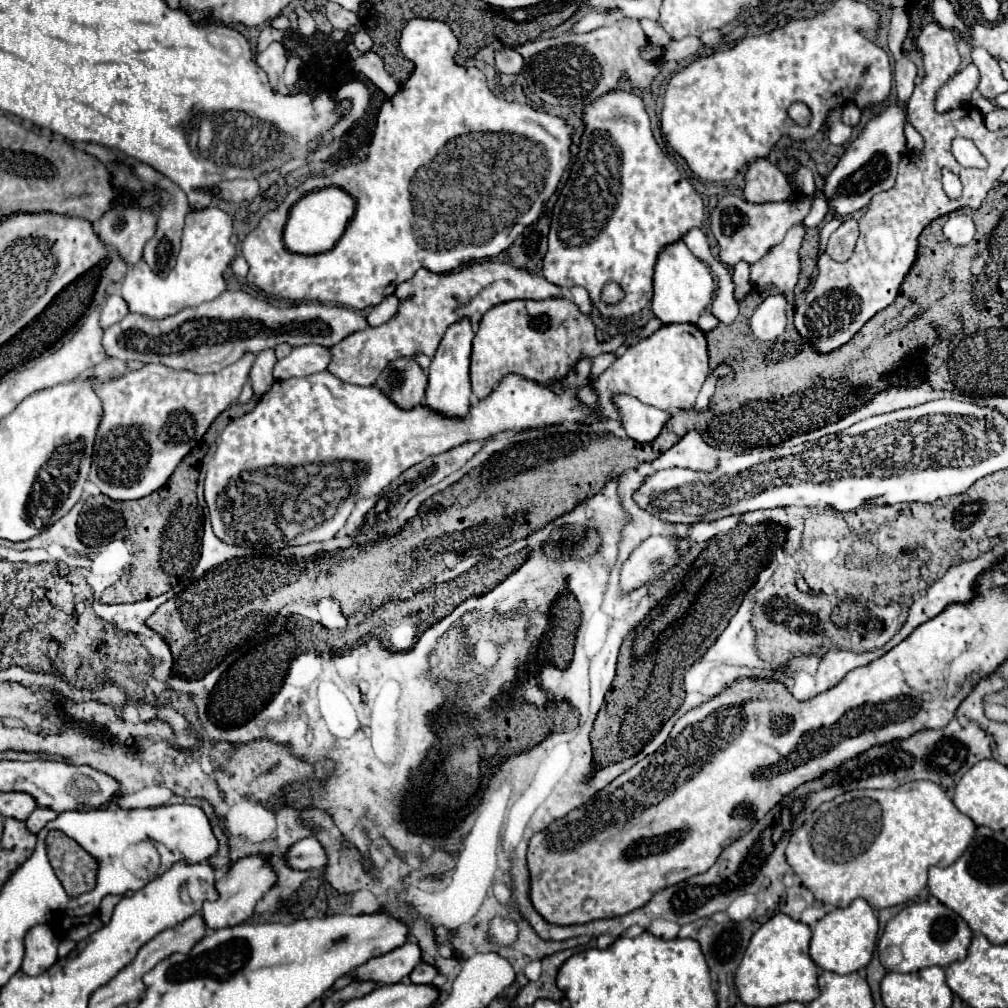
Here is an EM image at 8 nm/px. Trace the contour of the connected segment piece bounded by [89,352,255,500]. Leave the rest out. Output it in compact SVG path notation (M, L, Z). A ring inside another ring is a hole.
M247 352L235 364L229 364L215 374L195 374L165 368L163 364L145 364L143 368L131 370L115 380L97 384L97 394L103 400L103 418L93 448L89 480L111 500L137 500L159 490L169 480L177 464L185 458L185 454L203 438L211 422L239 398L253 360L255 354Z

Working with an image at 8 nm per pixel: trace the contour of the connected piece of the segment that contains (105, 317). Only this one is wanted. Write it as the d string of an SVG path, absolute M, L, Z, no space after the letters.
M117 296L107 298L107 304L103 306L103 312L101 312L101 326L107 328L109 324L115 324L117 320L121 320L125 316L125 312L127 312L127 308L125 308L123 300L117 300Z

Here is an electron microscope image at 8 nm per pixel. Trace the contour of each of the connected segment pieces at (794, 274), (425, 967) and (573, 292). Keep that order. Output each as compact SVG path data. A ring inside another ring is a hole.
M801 224L791 228L781 244L775 244L759 262L751 266L751 282L759 286L773 284L783 296L793 292L799 280L799 246L803 234Z
M421 962L421 964L417 964L417 968L409 974L409 978L411 978L413 984L431 984L437 974L439 974L439 972L437 972L435 966L431 966L431 964L427 964L427 962Z
M581 286L563 288L563 294L565 294L571 302L575 302L575 304L581 308L581 312L591 314L591 300L589 300L589 294L587 294L585 288L581 288Z

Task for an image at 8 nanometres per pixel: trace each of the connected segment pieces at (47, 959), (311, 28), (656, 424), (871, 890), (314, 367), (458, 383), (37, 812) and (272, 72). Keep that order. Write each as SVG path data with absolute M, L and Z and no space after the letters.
M47 924L33 926L25 934L25 958L21 970L29 976L49 970L57 962L57 944L59 936Z
M299 6L299 8L295 8L295 12L297 12L297 16L299 16L299 34L303 36L303 38L309 38L313 32L315 32L315 20L313 20L313 16L303 8L303 6Z
M615 396L613 402L621 412L621 424L627 436L641 444L653 442L659 436L665 422L669 422L671 418L669 412L641 404L639 400L633 400L633 396Z
M919 780L919 782L913 782L913 784L903 784L899 788L893 788L893 790L851 790L851 792L845 792L825 804L821 804L813 814L811 818L795 830L795 834L791 836L789 844L787 844L787 850L785 850L785 856L787 856L787 864L793 868L795 876L799 876L801 884L813 892L815 900L823 902L823 904L829 904L833 908L847 908L855 898L863 898L867 900L867 904L873 908L873 910L881 910L881 908L889 908L889 906L897 906L897 904L905 904L913 898L919 896L919 892L927 886L927 870L931 866L949 866L953 864L961 852L965 852L965 848L971 844L973 836L975 836L975 830L977 826L973 824L973 820L969 820L969 816L961 814L955 804L947 798L945 790L941 790L941 786L933 784L933 782L927 782L927 780Z
M317 344L297 346L291 350L289 356L277 360L273 368L275 380L285 380L293 376L309 376L315 372L323 372L331 360L331 354L327 348L321 348Z
M461 318L451 324L433 356L429 366L429 386L425 404L447 416L467 416L471 404L471 382L469 382L469 362L471 362L471 346L473 346L475 330L469 318Z
M35 808L31 812L31 816L27 818L27 828L37 834L49 820L55 820L57 818L57 812L51 810L51 808Z
M273 42L265 52L261 52L257 58L257 64L269 74L269 82L273 84L273 88L277 86L277 80L285 68L285 62L287 62L287 52L281 44Z

